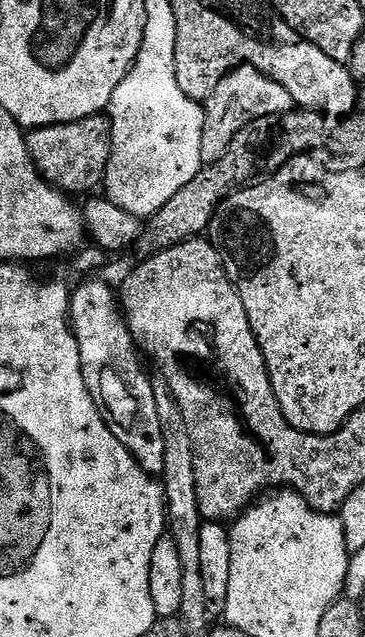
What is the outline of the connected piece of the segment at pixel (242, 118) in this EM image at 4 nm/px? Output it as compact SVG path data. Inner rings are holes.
M238 66L233 72L226 74L220 84L216 84L216 92L212 92L210 99L204 103L206 119L202 133L203 163L220 160L220 156L234 143L240 130L258 117L273 114L281 116L295 109L295 106L292 96L288 96L285 88L276 84L276 80L264 76L254 66Z

